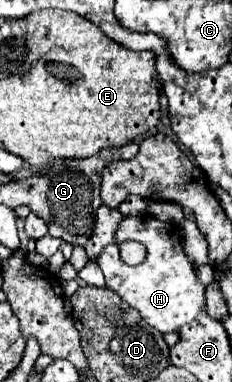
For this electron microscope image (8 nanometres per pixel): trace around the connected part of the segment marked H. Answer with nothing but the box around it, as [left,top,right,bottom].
[97,217,205,333]

